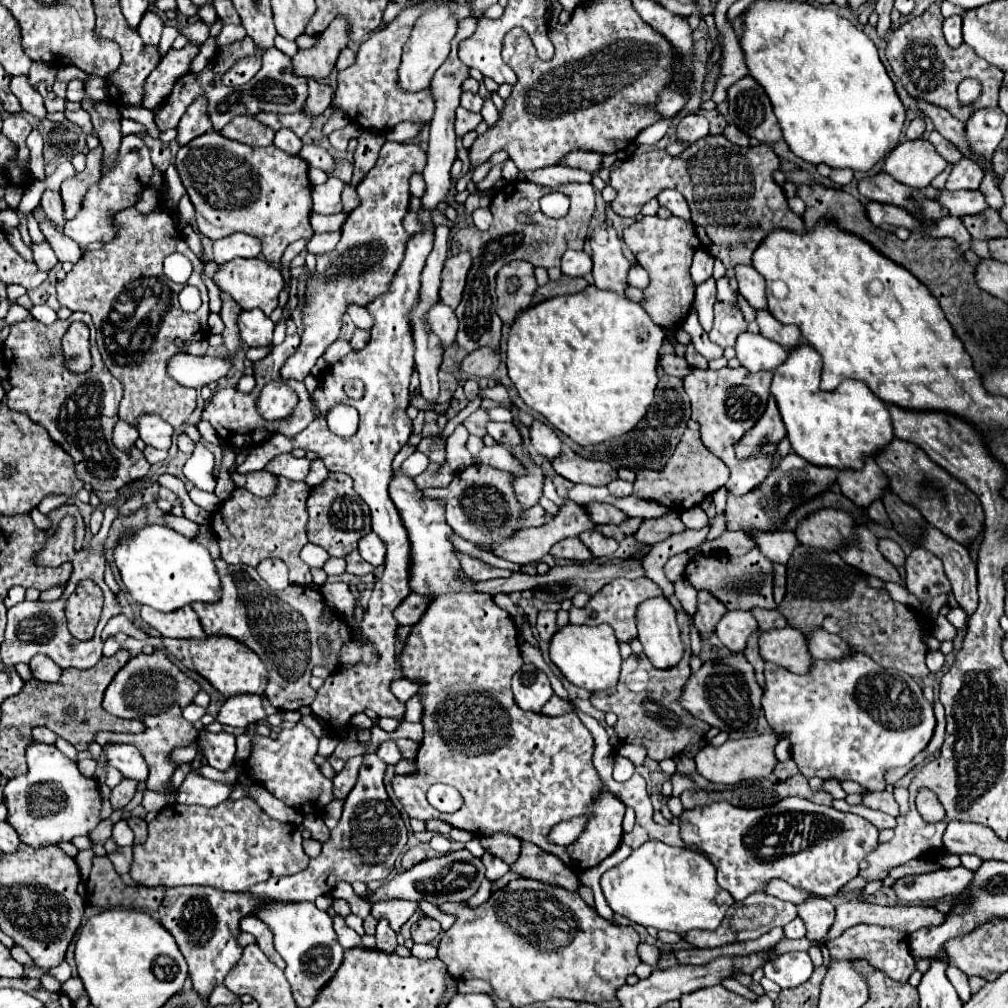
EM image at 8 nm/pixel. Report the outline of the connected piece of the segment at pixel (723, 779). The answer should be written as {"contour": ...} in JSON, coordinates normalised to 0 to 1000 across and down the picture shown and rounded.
{"contour":[[[758,727],[752,731],[736,731],[736,733],[722,733],[720,737],[708,741],[708,739],[698,739],[690,749],[690,763],[692,767],[706,775],[706,777],[716,777],[716,779],[728,779],[738,773],[757,773],[768,765],[768,759],[772,757],[768,749],[770,741],[770,729],[768,727]]]}

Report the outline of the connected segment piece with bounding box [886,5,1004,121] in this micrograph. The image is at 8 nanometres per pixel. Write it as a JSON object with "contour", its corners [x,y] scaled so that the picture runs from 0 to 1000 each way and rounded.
{"contour":[[[925,5],[917,15],[895,23],[881,37],[879,59],[907,98],[915,98],[919,102],[935,106],[942,110],[948,118],[958,120],[966,112],[966,106],[952,106],[948,96],[950,82],[958,76],[970,76],[974,82],[974,94],[968,100],[968,106],[990,106],[990,90],[996,74],[990,66],[984,66],[980,61],[972,59],[958,43],[948,49],[942,47],[935,35],[935,19],[937,17],[933,13],[933,5]]]}

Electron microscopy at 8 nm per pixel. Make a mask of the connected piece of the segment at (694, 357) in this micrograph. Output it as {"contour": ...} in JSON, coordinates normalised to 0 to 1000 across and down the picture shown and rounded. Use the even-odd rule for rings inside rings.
{"contour":[[[683,342],[679,356],[681,356],[681,358],[687,362],[687,364],[690,364],[690,366],[700,366],[700,364],[702,364],[700,356],[698,356],[696,352],[692,352],[692,348],[690,348],[687,342]]]}

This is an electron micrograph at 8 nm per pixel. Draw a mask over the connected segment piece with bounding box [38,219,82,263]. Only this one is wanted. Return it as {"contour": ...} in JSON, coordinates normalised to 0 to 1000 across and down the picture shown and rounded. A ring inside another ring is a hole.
{"contour":[[[44,217],[44,219],[40,219],[38,223],[40,223],[42,233],[46,235],[46,239],[50,241],[50,245],[52,245],[54,251],[56,251],[56,255],[58,255],[62,261],[63,261],[63,259],[71,259],[71,261],[79,259],[79,255],[81,255],[79,245],[77,245],[71,237],[67,237],[62,229],[58,229],[56,223],[54,223],[50,217]]]}

